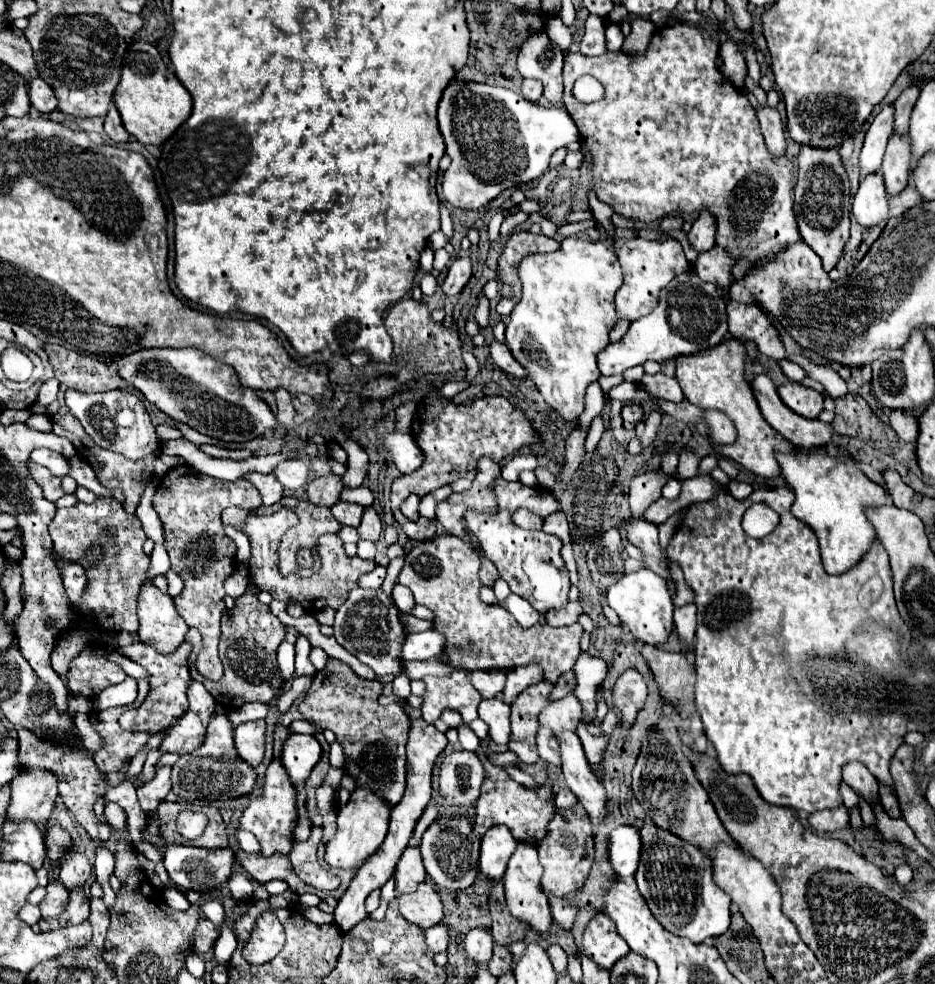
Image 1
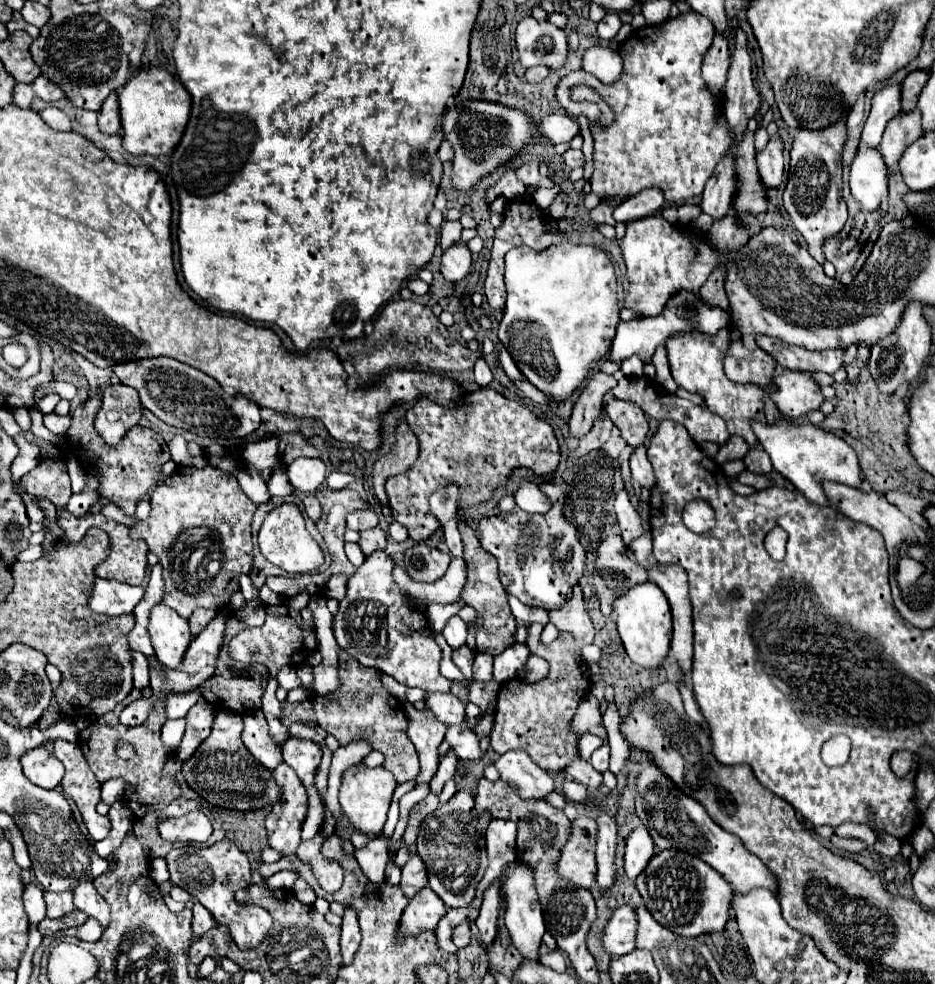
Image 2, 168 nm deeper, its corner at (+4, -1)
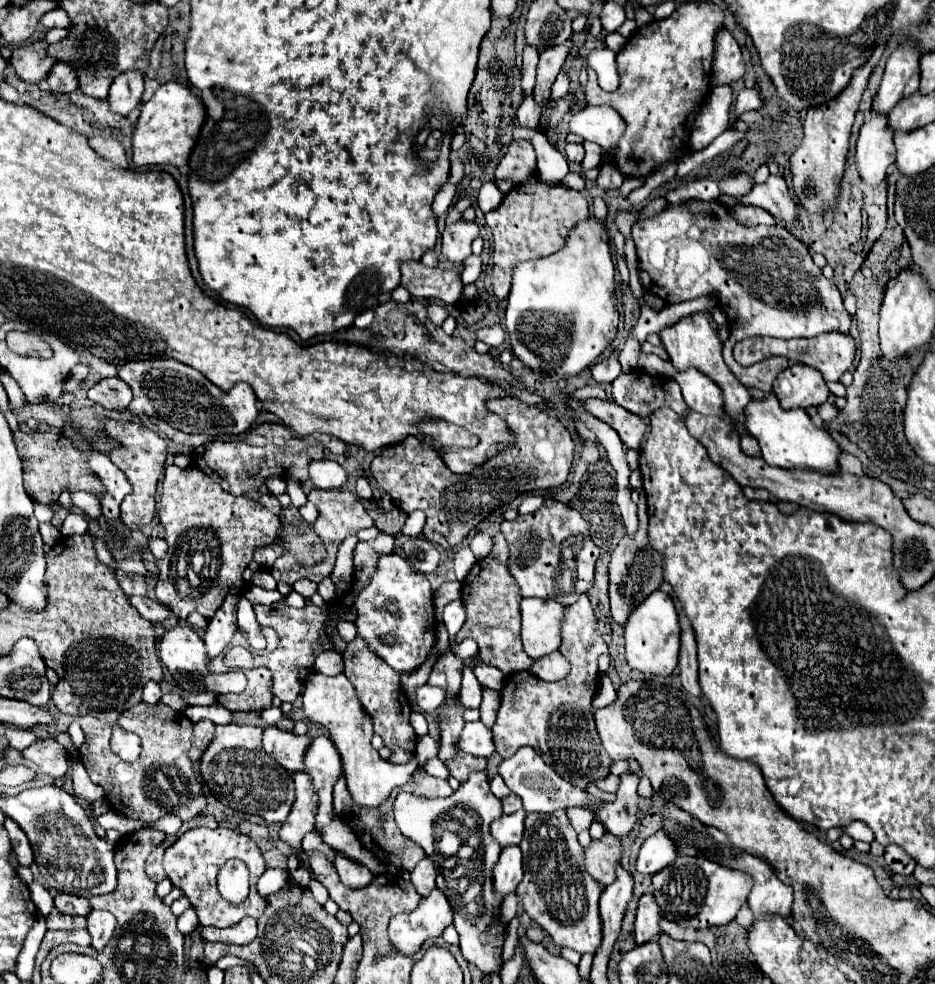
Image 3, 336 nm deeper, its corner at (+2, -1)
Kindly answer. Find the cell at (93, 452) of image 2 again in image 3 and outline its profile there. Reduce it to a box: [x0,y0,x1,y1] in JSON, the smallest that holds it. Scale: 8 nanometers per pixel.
[105,419,167,531]

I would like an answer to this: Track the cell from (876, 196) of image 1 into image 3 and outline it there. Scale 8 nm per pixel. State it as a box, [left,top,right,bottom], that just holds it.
[855,115,895,187]

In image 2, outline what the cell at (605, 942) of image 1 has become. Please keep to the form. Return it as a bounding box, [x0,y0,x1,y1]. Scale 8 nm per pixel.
[601,905,637,957]

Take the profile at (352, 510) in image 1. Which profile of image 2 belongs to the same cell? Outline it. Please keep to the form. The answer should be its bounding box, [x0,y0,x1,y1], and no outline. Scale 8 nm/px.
[347,509,379,531]

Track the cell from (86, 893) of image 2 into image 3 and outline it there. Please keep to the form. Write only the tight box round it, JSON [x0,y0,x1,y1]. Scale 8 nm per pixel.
[87,911,115,949]

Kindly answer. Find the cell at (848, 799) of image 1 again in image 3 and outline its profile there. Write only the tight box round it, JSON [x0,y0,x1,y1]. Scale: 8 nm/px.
[845,821,875,843]

